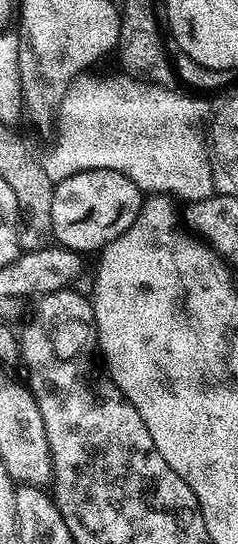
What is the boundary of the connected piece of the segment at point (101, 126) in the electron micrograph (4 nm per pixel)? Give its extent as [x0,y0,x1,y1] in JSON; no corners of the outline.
[42,75,216,203]

